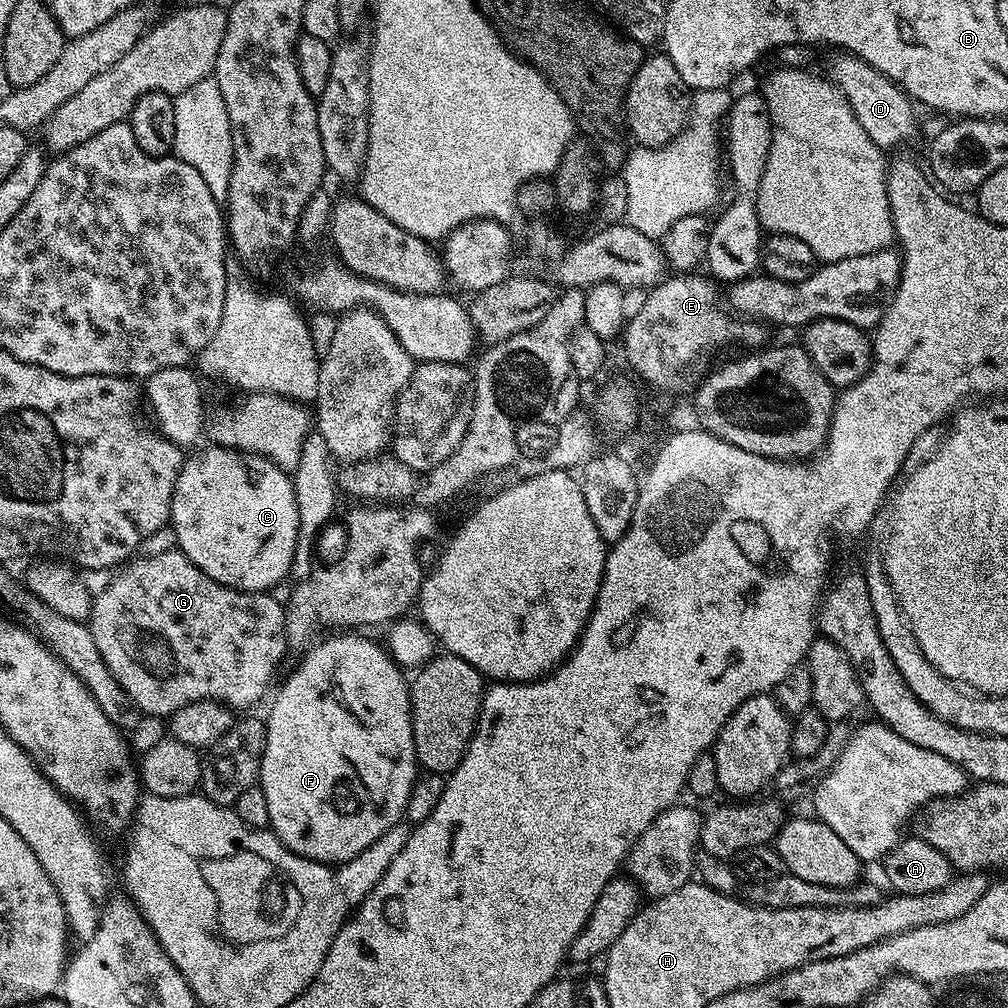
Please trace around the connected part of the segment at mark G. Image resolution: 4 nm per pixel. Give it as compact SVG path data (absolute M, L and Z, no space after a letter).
M179 550L156 552L153 556L146 557L145 560L135 560L133 559L127 566L121 567L115 573L117 576L101 590L100 596L98 592L93 599L90 627L93 632L93 640L101 652L101 659L104 660L110 674L121 684L122 690L129 695L140 712L167 718L182 706L193 704L196 700L219 700L221 704L233 710L248 708L251 704L258 703L267 694L268 687L272 684L272 675L275 674L276 667L279 666L280 659L284 656L284 651L290 647L284 626L285 605L281 601L279 604L268 592L239 592L236 588L227 588L224 584L207 576L198 566L194 566L194 562L190 562L188 555Z

